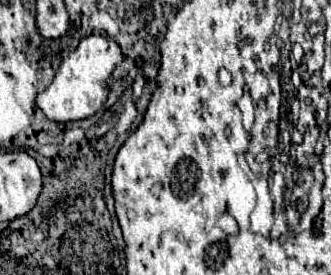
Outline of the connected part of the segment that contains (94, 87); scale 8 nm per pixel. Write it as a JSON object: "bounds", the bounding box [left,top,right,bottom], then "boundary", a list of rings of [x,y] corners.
{"bounds":[37,35,123,123],"boundary":[[[89,35],[85,37],[79,47],[61,63],[53,83],[37,95],[37,107],[57,123],[67,121],[79,121],[87,119],[93,113],[99,111],[99,107],[105,103],[109,95],[109,77],[117,63],[123,61],[119,45],[103,35]]]}

